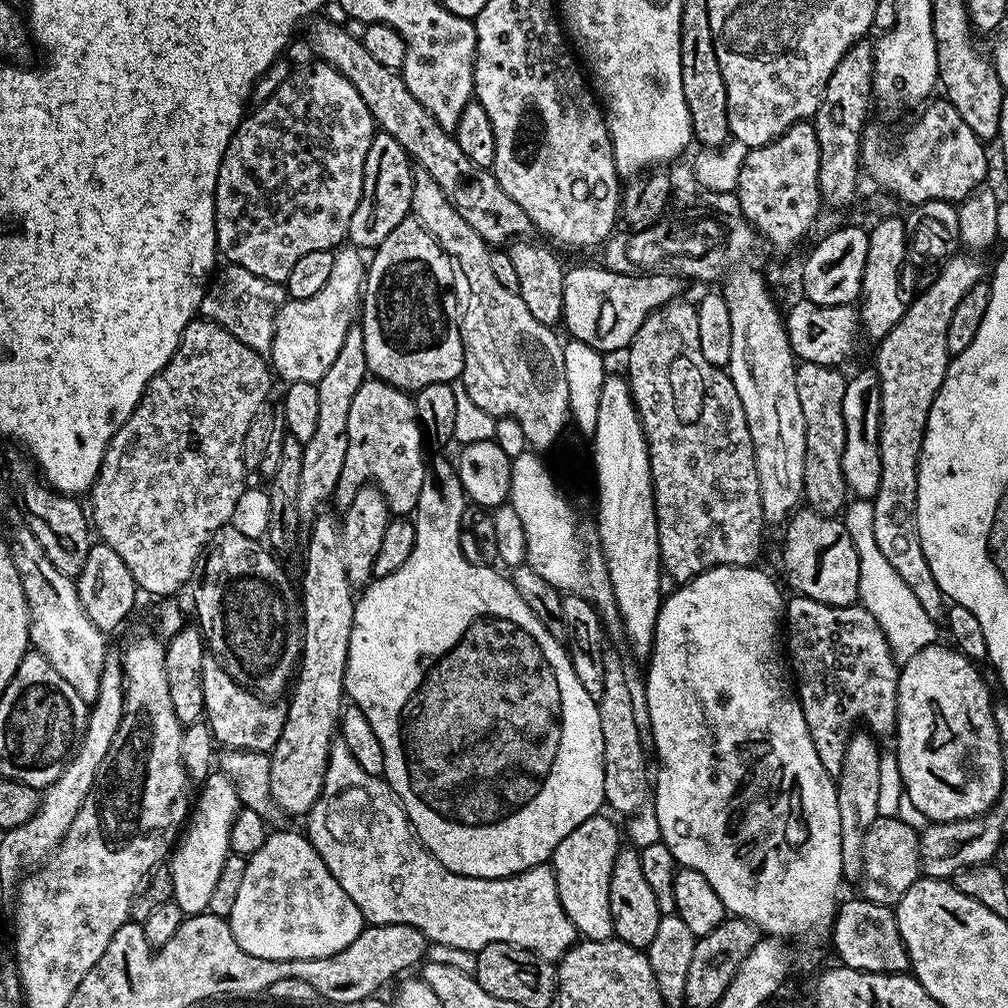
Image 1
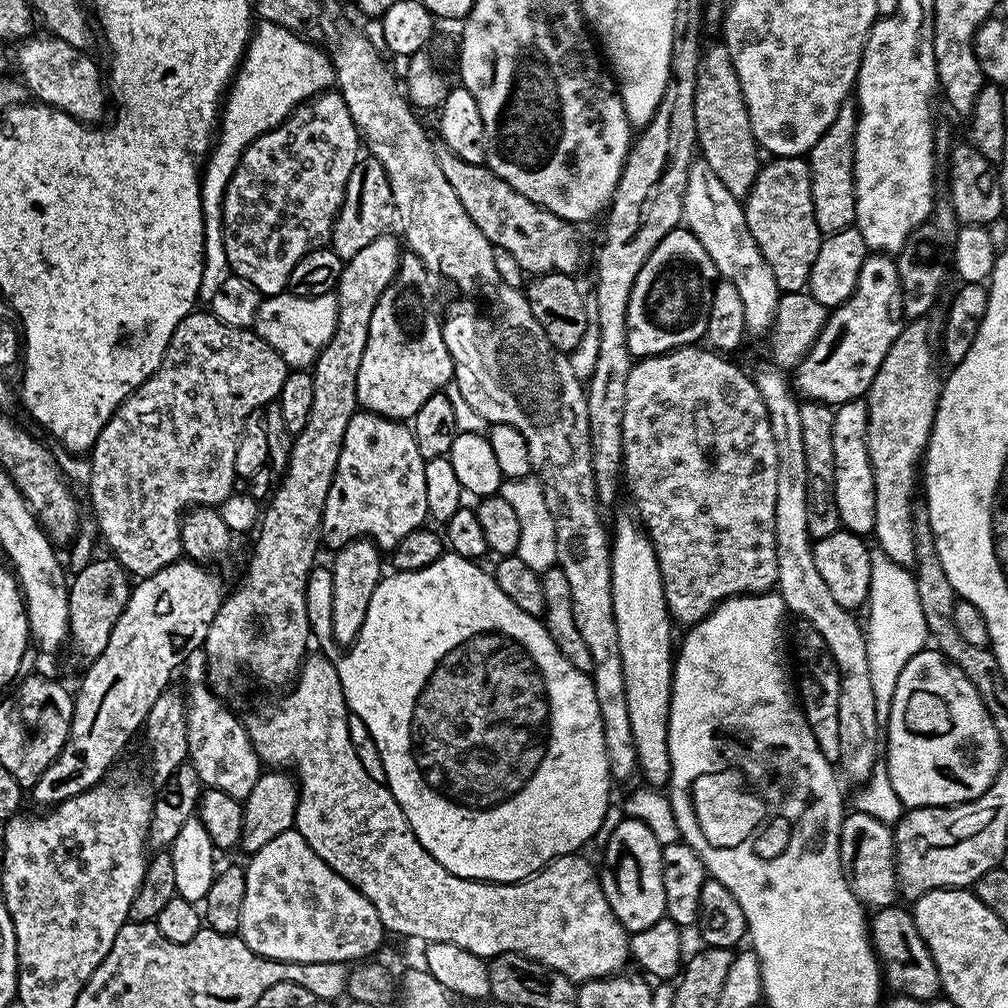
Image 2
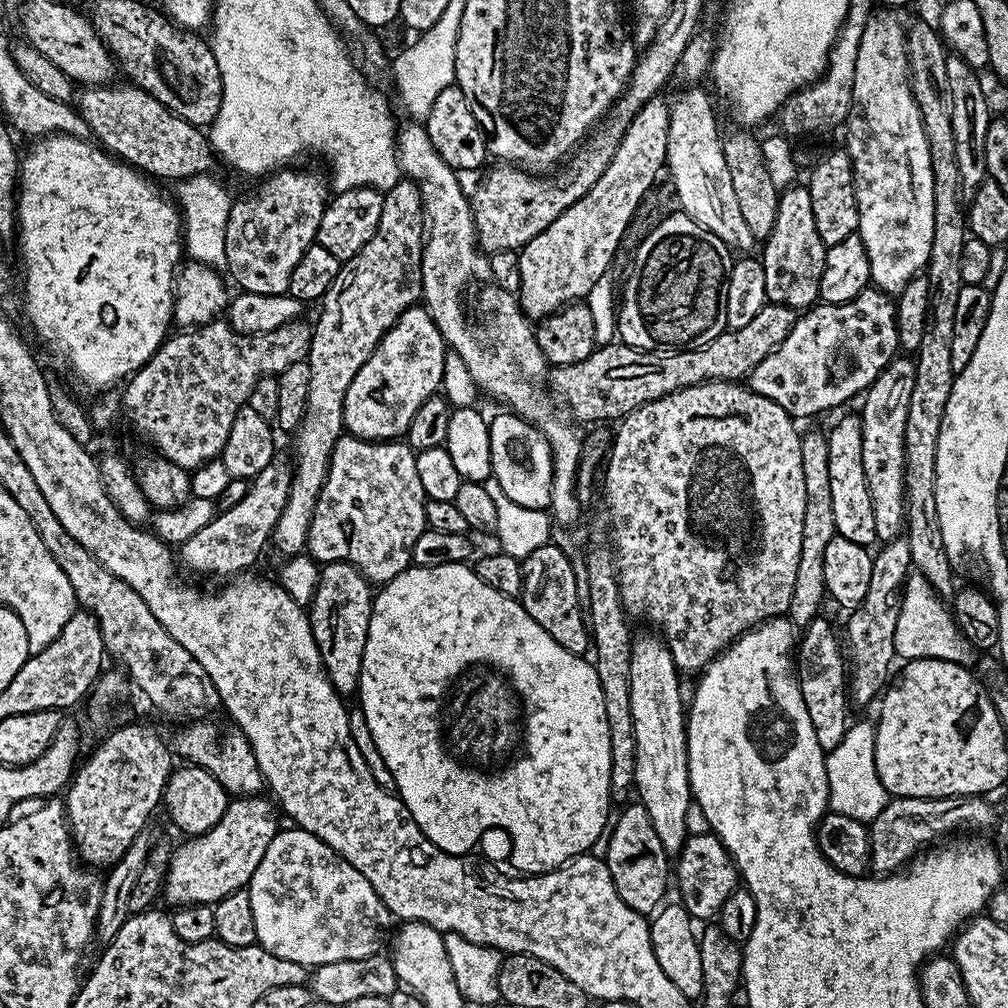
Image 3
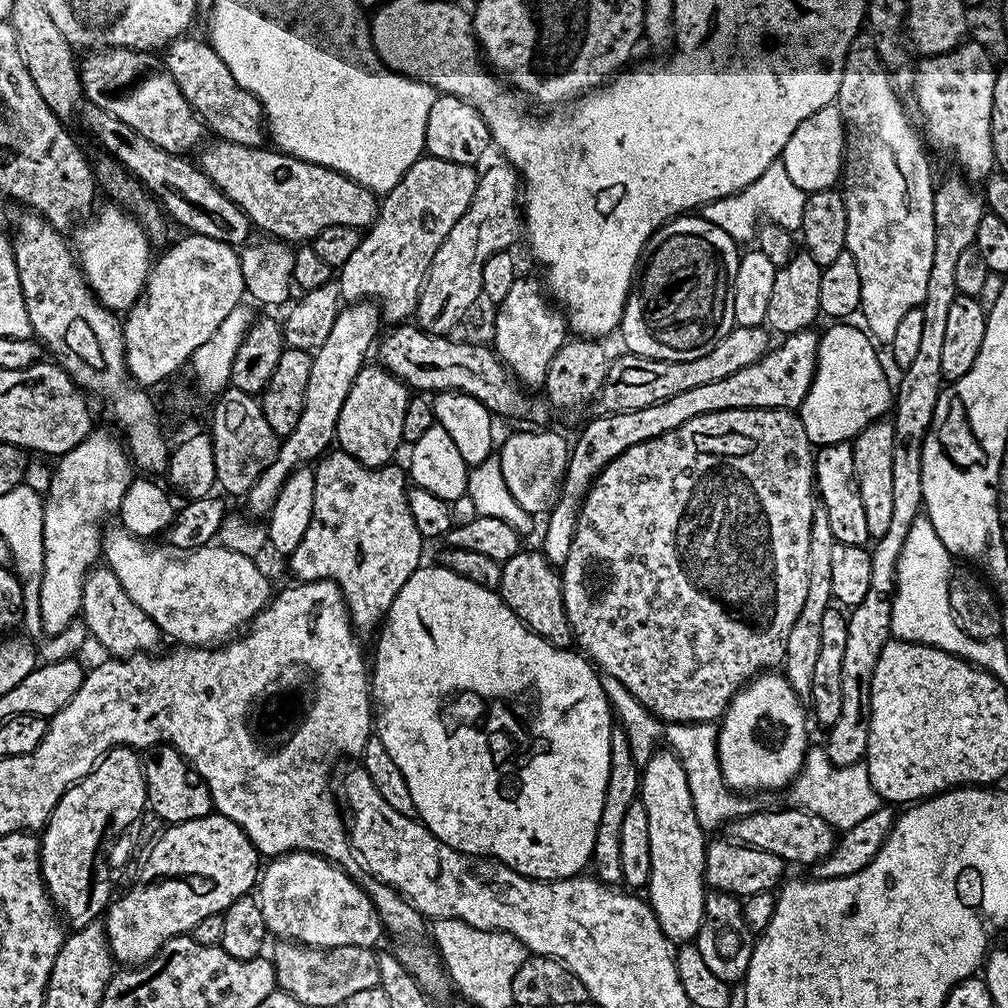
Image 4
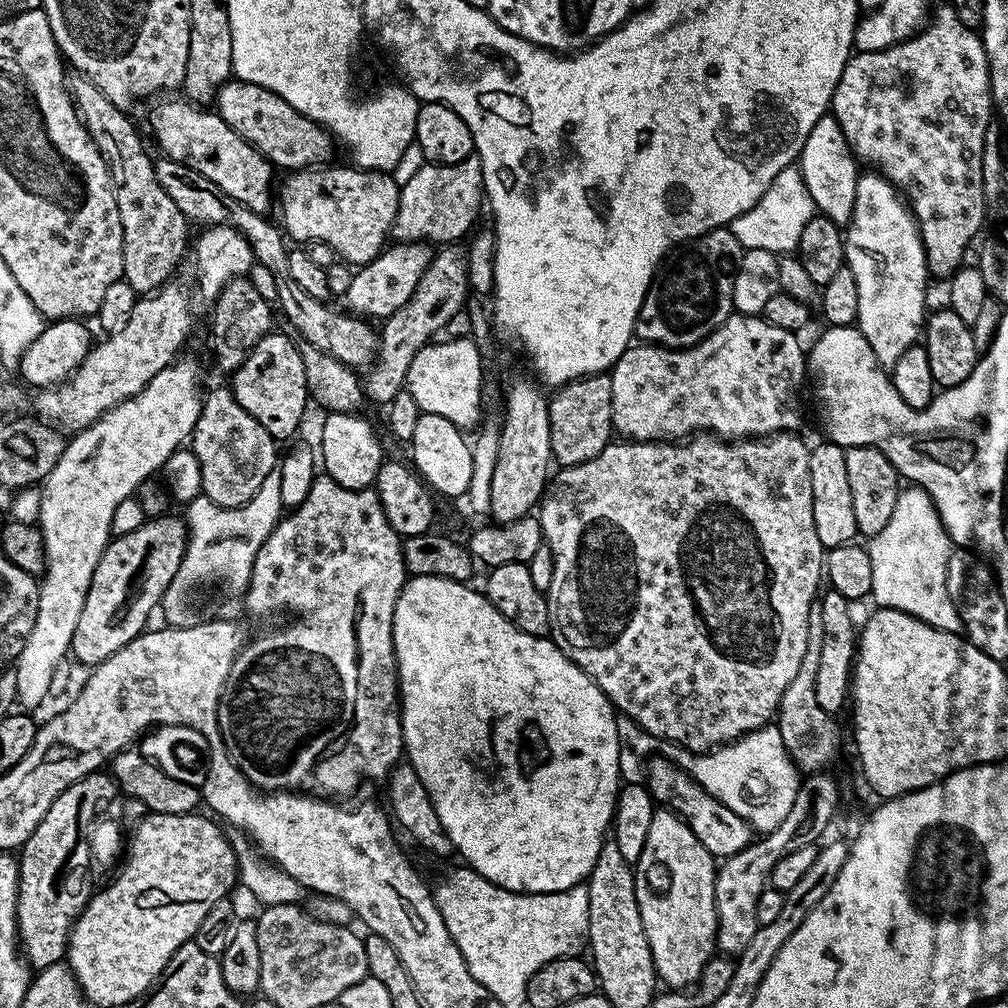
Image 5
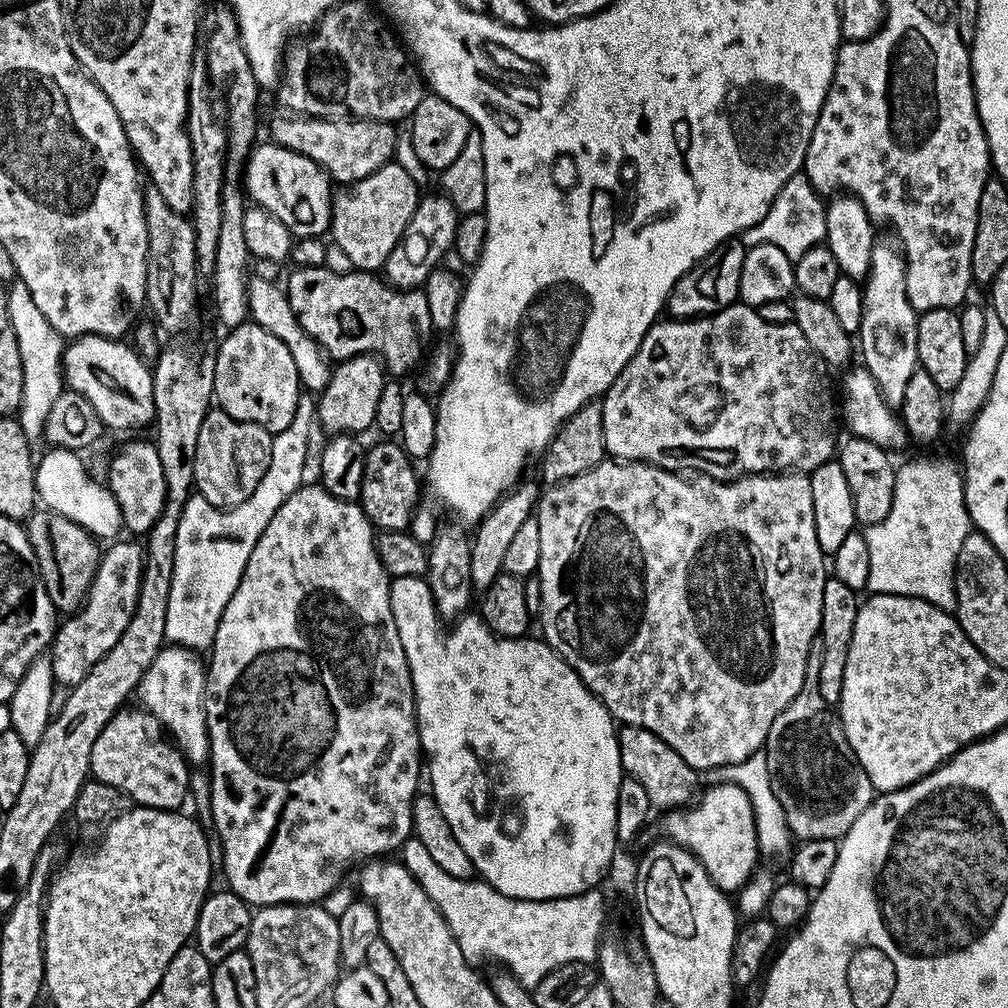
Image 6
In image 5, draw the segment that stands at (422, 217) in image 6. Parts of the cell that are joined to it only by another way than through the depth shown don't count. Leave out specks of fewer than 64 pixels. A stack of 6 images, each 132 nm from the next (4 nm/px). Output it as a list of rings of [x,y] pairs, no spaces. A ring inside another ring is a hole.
[[[396,242],[385,247],[369,264],[359,265],[350,278],[350,290],[342,298],[343,303],[348,303],[347,311],[361,318],[377,316],[377,321],[383,322],[402,310],[410,302],[410,294],[418,290],[418,282],[422,282],[422,274],[426,274],[432,262],[434,252],[428,248],[431,247],[424,242]]]

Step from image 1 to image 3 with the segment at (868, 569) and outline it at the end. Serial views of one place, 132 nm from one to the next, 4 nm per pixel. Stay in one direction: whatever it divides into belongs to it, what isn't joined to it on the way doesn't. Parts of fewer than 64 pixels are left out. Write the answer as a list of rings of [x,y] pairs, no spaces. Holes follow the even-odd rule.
[[[919,574],[909,575],[903,589],[898,614],[898,626],[894,626],[894,646],[896,655],[901,661],[910,660],[945,660],[955,664],[971,665],[971,660],[978,656],[964,638],[945,601]]]

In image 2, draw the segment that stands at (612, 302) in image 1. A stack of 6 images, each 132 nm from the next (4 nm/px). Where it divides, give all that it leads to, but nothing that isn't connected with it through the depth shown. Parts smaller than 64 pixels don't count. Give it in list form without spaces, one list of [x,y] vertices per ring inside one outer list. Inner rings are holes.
[[[687,227],[675,228],[646,258],[628,307],[628,345],[633,357],[660,356],[675,348],[686,348],[708,335],[712,289],[718,283],[714,262],[695,234]]]

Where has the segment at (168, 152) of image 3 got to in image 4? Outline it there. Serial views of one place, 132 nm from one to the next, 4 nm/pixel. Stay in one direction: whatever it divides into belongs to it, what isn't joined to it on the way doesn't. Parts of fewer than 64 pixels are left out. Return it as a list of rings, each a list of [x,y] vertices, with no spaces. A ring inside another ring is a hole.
[[[221,139],[212,143],[216,144],[201,154],[198,167],[269,237],[285,242],[308,242],[330,226],[367,230],[376,220],[377,193],[326,166],[287,156],[268,146],[251,148]]]

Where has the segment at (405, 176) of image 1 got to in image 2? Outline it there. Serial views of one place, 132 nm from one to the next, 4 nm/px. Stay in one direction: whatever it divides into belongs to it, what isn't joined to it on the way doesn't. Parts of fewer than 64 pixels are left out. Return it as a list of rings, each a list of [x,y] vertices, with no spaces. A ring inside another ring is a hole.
[[[371,154],[357,159],[354,170],[350,170],[350,178],[346,182],[346,194],[342,198],[342,204],[336,215],[336,221],[332,223],[332,239],[330,246],[338,254],[338,258],[347,262],[358,254],[358,250],[363,250],[365,246],[370,246],[374,238],[385,235],[389,231],[388,223],[393,223],[396,214],[394,198],[390,190],[390,178]]]

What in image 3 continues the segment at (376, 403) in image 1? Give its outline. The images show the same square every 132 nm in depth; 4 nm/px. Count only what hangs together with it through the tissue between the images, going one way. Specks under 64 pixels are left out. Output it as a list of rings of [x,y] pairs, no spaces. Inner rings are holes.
[[[341,434],[332,451],[326,482],[322,486],[314,518],[310,522],[307,555],[321,565],[347,560],[373,585],[389,584],[412,564],[414,542],[418,542],[418,538],[426,531],[425,503],[422,478],[418,478],[416,453],[408,443],[399,439],[377,442]]]

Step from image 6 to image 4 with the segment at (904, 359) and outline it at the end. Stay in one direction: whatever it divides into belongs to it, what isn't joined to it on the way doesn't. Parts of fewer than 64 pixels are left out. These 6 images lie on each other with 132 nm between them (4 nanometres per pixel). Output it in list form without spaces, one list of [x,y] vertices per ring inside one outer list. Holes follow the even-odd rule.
[[[871,35],[856,36],[846,54],[842,86],[835,98],[847,136],[842,173],[843,187],[848,187],[842,192],[846,202],[846,250],[858,262],[858,278],[862,278],[859,315],[864,316],[863,327],[876,342],[891,342],[898,321],[923,305],[930,262],[934,262],[934,179],[928,165],[929,153],[917,131],[915,134],[908,126],[908,118],[888,76],[891,76],[889,69],[881,62]]]

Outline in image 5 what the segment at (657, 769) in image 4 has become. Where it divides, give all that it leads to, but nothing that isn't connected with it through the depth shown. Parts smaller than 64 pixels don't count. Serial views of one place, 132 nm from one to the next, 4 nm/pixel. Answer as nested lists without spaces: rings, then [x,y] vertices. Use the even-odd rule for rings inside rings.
[[[657,810],[654,822],[650,822],[650,834],[646,834],[646,846],[636,859],[636,897],[642,914],[642,926],[650,942],[652,961],[656,975],[664,980],[669,989],[684,990],[699,980],[706,962],[714,954],[716,943],[716,903],[714,902],[714,882],[716,881],[717,861],[694,838],[694,830],[676,812]]]

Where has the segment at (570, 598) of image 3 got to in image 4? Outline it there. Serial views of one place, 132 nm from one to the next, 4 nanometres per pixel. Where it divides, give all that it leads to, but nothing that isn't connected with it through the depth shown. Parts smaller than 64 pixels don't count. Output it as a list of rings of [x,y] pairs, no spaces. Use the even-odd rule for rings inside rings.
[[[521,550],[514,553],[510,559],[503,561],[502,582],[498,591],[502,602],[506,602],[506,606],[510,606],[510,610],[518,614],[518,618],[530,631],[556,648],[571,649],[574,641],[570,622],[566,618],[560,578],[561,573],[552,566],[542,551]]]

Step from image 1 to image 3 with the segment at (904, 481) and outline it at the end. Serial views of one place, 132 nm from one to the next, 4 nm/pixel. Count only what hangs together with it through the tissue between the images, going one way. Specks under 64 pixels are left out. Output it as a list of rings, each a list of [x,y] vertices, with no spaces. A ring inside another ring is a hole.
[[[897,358],[884,367],[884,371],[878,374],[878,378],[869,386],[867,392],[863,393],[864,409],[858,412],[862,422],[862,470],[866,470],[866,486],[870,490],[870,506],[874,506],[874,530],[877,541],[887,542],[895,540],[897,536],[905,531],[904,516],[904,435],[906,434],[906,410],[910,406],[910,394],[914,391],[914,374],[916,373],[916,361],[912,358]]]

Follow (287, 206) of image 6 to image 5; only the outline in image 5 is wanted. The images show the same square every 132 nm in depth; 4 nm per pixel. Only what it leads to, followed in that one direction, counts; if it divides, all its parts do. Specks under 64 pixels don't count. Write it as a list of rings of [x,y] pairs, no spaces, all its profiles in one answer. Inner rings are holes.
[[[172,98],[157,99],[157,104],[148,116],[148,124],[164,151],[161,153],[169,160],[176,160],[198,170],[202,178],[210,178],[210,182],[214,182],[218,190],[226,190],[226,194],[230,194],[234,202],[242,202],[242,206],[255,212],[271,213],[271,208],[274,208],[274,165],[254,146],[250,146],[250,142],[243,140],[220,117],[219,112],[193,104],[187,98],[168,99]]]

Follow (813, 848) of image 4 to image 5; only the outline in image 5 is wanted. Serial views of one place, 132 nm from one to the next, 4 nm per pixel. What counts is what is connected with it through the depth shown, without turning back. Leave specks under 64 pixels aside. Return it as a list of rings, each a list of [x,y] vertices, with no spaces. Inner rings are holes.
[[[652,758],[646,764],[646,787],[648,793],[656,801],[657,805],[665,809],[676,812],[694,830],[694,838],[706,846],[706,850],[713,858],[723,858],[738,854],[738,850],[746,850],[754,839],[754,829],[739,817],[738,814],[730,810],[729,806],[724,806],[714,795],[692,780],[690,774],[671,759],[656,760]]]

